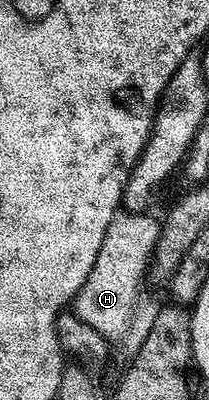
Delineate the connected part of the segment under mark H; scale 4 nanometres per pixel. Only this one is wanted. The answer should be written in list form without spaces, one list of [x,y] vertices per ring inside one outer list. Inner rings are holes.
[[[120,210],[109,222],[109,230],[105,230],[105,238],[101,238],[101,250],[97,250],[97,262],[93,262],[93,270],[89,270],[89,278],[75,295],[73,313],[97,330],[108,342],[116,340],[134,354],[141,346],[147,333],[148,317],[135,316],[135,307],[139,304],[139,291],[143,288],[143,274],[148,272],[159,241],[161,224],[151,214]]]

